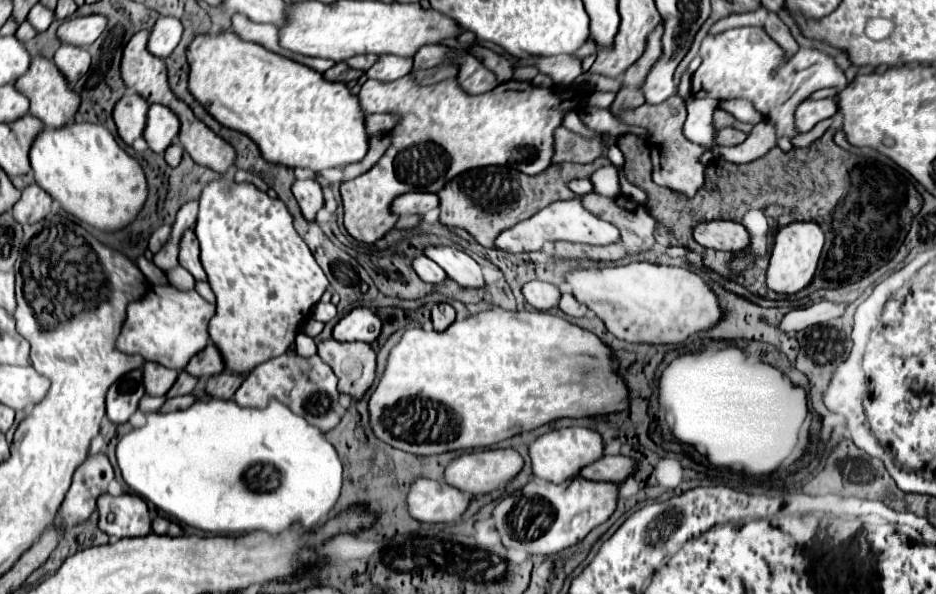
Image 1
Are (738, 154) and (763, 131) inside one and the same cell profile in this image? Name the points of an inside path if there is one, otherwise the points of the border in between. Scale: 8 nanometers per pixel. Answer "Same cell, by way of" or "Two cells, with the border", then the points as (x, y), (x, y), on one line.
Same cell, by way of (753, 147)

